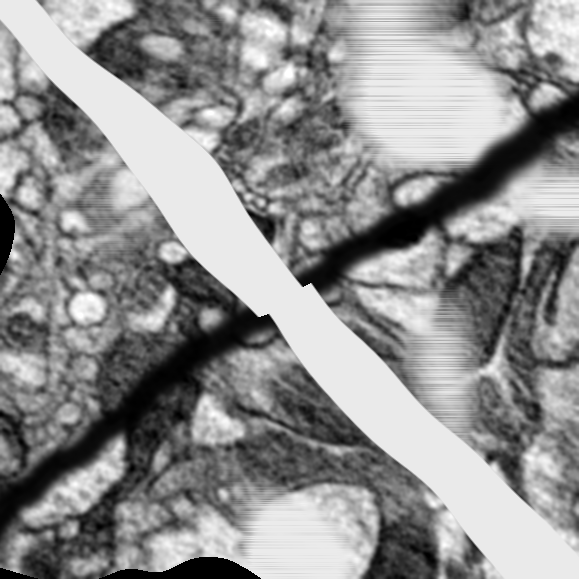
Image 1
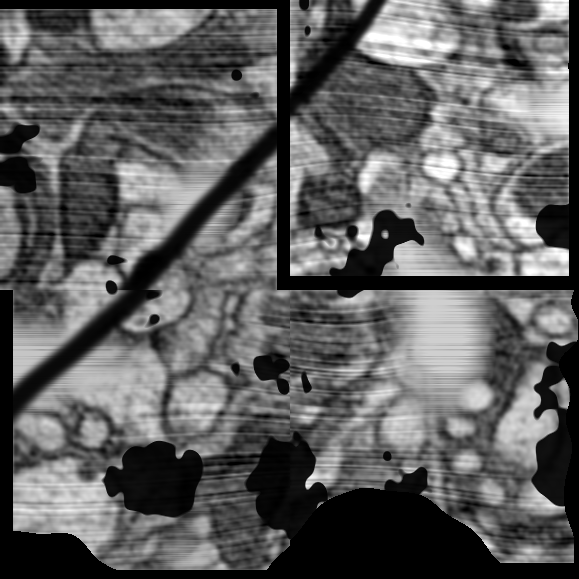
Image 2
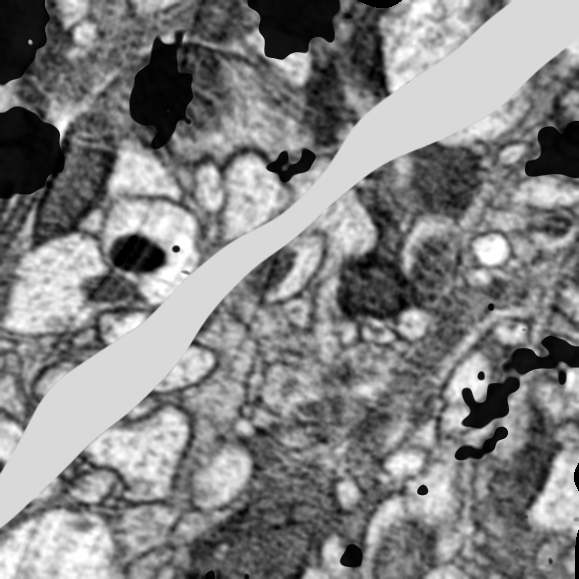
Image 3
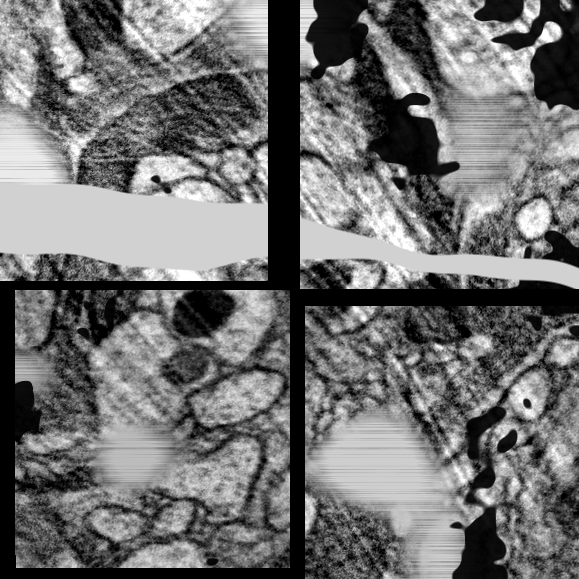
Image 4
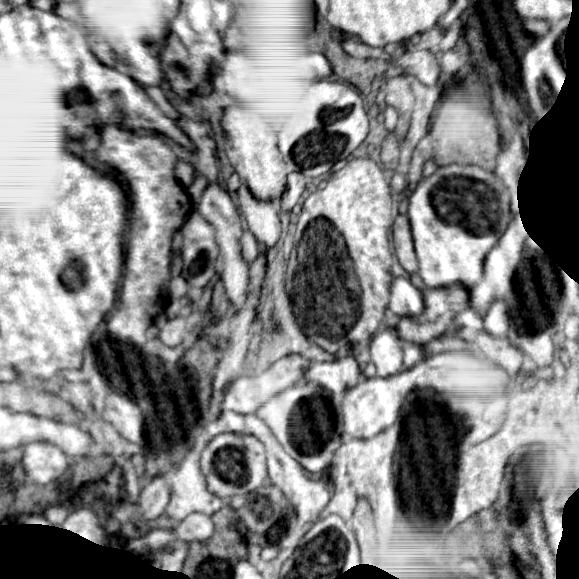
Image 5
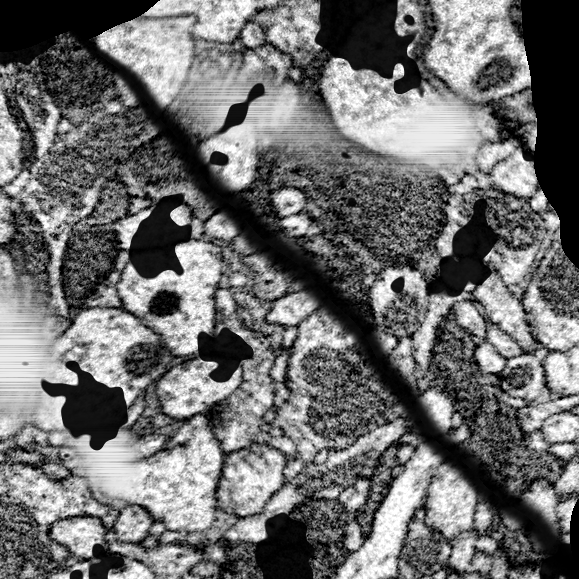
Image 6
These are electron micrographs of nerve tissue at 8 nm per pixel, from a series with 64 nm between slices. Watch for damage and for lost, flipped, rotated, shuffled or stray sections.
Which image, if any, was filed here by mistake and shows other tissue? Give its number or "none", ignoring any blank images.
5

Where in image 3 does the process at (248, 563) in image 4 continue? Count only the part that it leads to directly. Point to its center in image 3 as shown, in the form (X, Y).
(195, 524)

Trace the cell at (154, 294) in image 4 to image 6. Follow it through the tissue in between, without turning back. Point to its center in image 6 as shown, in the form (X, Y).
(106, 294)

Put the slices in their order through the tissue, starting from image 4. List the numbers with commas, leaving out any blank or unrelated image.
4, 3, 1, 2, 6

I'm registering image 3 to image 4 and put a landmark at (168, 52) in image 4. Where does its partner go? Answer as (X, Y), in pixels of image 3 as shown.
(158, 10)

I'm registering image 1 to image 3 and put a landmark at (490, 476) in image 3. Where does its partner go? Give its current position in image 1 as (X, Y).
(185, 61)

